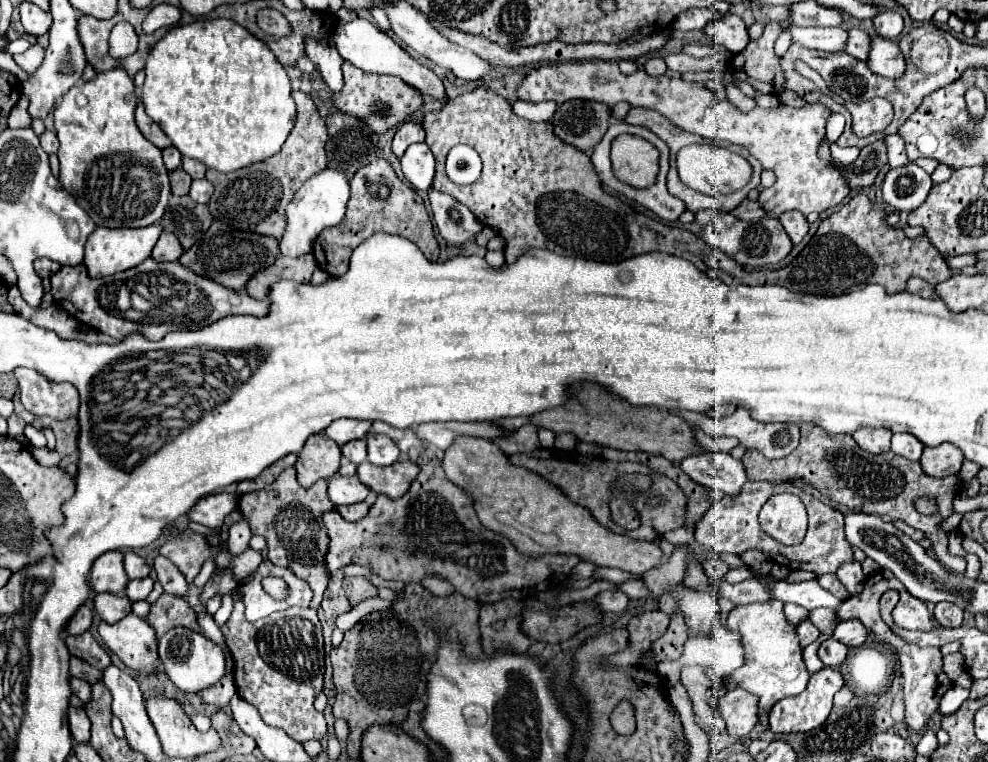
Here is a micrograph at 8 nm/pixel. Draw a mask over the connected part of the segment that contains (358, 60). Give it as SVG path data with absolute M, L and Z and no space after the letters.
M357 17L355 21L341 25L335 29L335 45L341 53L343 59L351 61L355 67L363 69L365 73L381 73L381 75L397 75L401 77L405 83L409 83L411 87L415 87L417 91L421 91L423 95L431 95L435 99L443 99L445 97L445 87L443 81L429 69L423 67L417 59L413 59L405 49L401 49L387 33L383 33L379 27L375 27L371 21Z

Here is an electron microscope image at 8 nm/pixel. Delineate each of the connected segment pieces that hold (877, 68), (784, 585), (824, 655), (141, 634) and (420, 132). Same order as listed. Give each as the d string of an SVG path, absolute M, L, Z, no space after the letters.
M883 37L871 39L871 53L867 65L873 73L887 79L901 79L905 73L905 57L899 49L899 43Z
M771 579L765 583L773 591L773 599L783 603L797 603L805 607L807 611L813 611L817 607L829 607L835 609L839 605L839 599L835 599L829 591L825 591L817 579L801 581L801 583L787 583L787 581L775 581Z
M833 637L819 645L819 659L825 663L825 667L837 669L845 661L845 657L847 657L847 647Z
M131 613L113 625L101 621L99 635L127 667L143 673L157 669L157 637L145 619Z
M413 121L403 123L403 125L397 129L397 133L395 133L393 153L401 159L403 153L405 153L405 149L407 149L409 145L421 143L421 141L425 141L425 129L423 129L419 123L413 123Z

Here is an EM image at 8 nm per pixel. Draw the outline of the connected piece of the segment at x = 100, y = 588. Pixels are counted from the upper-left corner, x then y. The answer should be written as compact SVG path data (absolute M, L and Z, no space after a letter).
M109 551L101 555L91 567L91 587L95 593L123 593L129 577L123 569L123 555Z

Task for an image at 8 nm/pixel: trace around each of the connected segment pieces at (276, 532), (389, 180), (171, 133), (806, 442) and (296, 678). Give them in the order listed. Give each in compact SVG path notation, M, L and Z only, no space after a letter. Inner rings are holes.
M285 469L275 483L269 487L247 493L239 497L239 511L247 517L253 535L261 535L267 539L267 557L277 567L291 569L297 577L305 579L313 591L311 605L319 609L323 593L329 583L329 571L325 567L325 555L329 551L329 535L327 527L323 525L323 513L333 511L335 503L327 497L327 481L317 481L309 489L301 487L295 479L295 469Z
M371 161L351 177L349 185L351 197L347 203L345 219L337 227L321 231L319 239L313 245L313 255L323 271L327 271L329 275L343 275L349 267L351 251L367 237L381 231L411 239L413 243L417 243L417 247L421 247L429 261L439 259L439 245L433 235L433 225L429 223L429 215L423 207L421 197L397 179L389 161Z
M227 19L169 29L151 49L141 103L181 155L229 173L275 155L295 123L291 83L275 55Z
M801 423L801 443L799 447L789 453L785 459L769 461L759 451L749 449L743 457L743 465L747 469L749 479L753 481L769 481L769 479L803 479L813 489L819 491L819 495L833 505L843 505L849 511L857 513L871 513L871 515L889 515L891 519L901 519L907 525L919 529L925 533L925 537L933 545L933 553L937 559L953 573L963 575L965 571L965 557L955 557L947 549L947 537L945 531L939 527L949 515L953 515L953 499L955 489L961 485L961 477L951 475L945 479L929 477L921 471L919 463L903 461L895 453L887 455L867 455L851 435L831 435L827 431L821 431L821 427L815 427L813 423ZM929 495L935 497L939 503L937 515L919 515L913 507L913 499Z
M235 601L233 613L221 627L221 633L235 661L237 691L245 701L257 707L263 721L283 729L299 743L309 739L321 741L327 733L327 725L323 713L313 707L315 695L323 689L325 673L323 635L317 611L309 607L289 607L249 623L243 615L243 603Z

